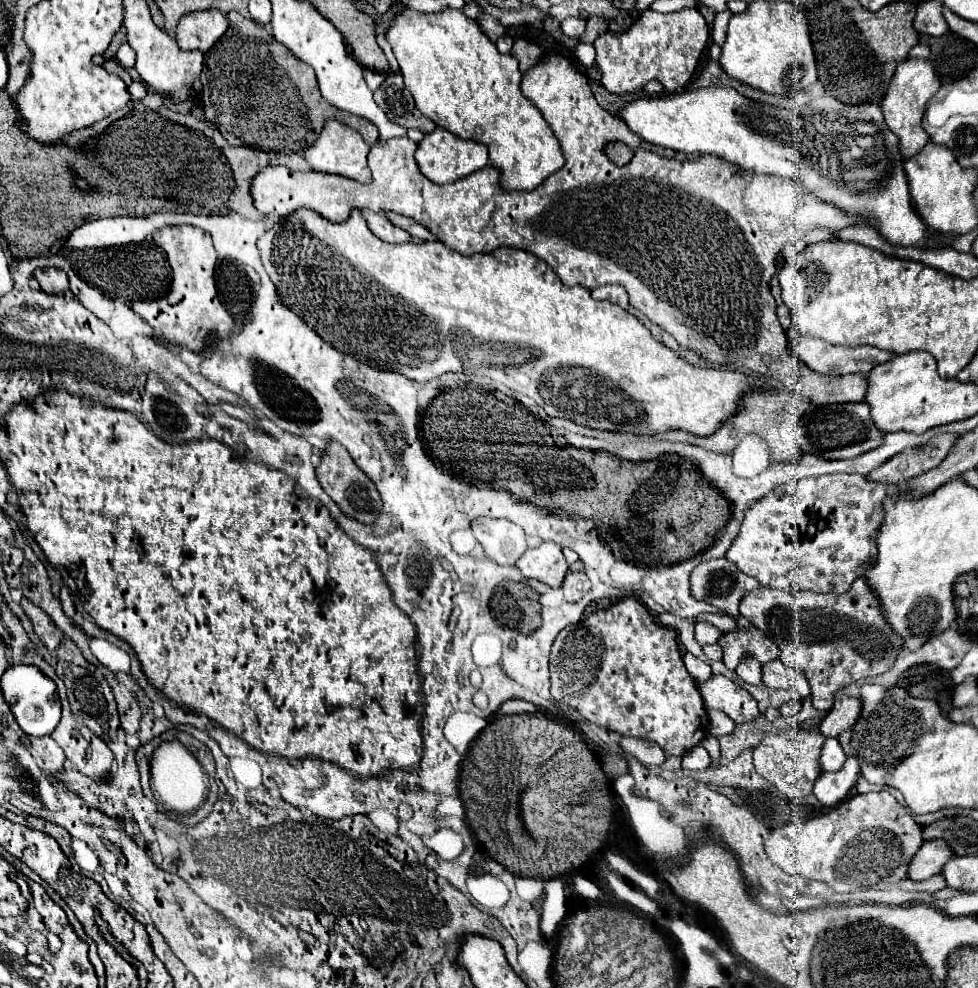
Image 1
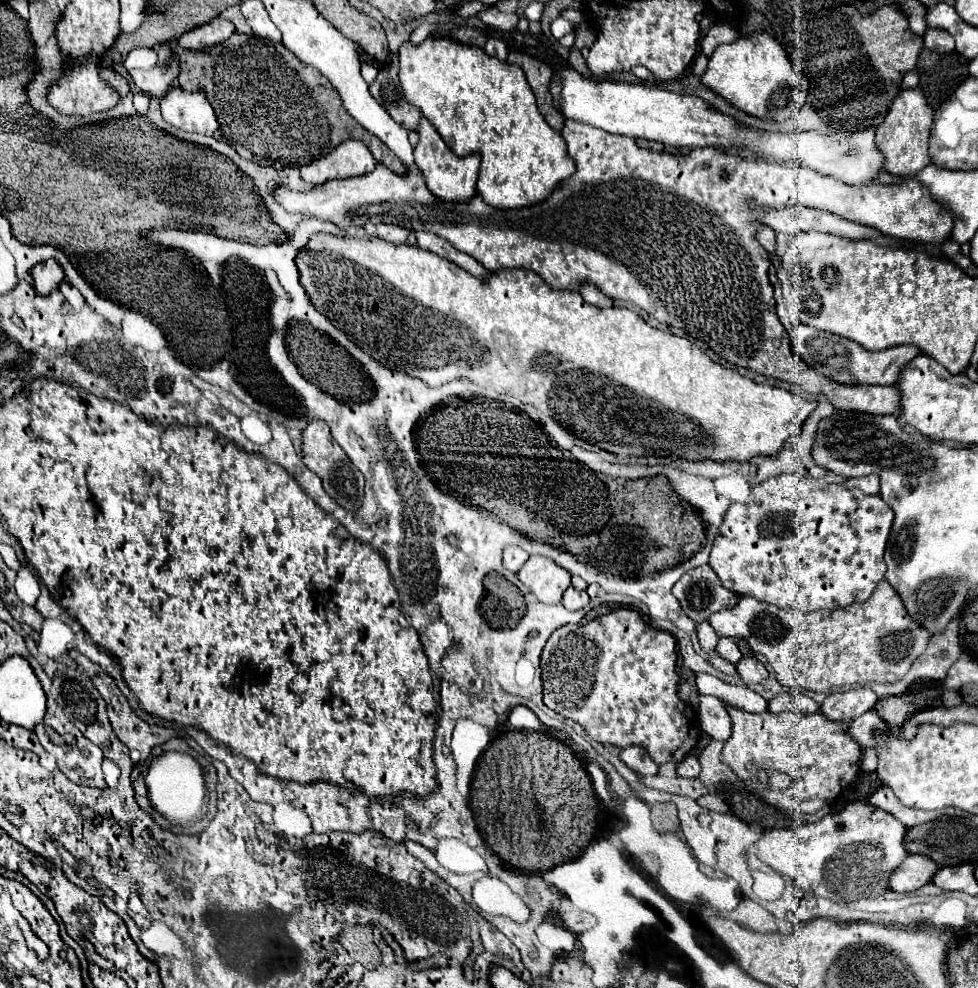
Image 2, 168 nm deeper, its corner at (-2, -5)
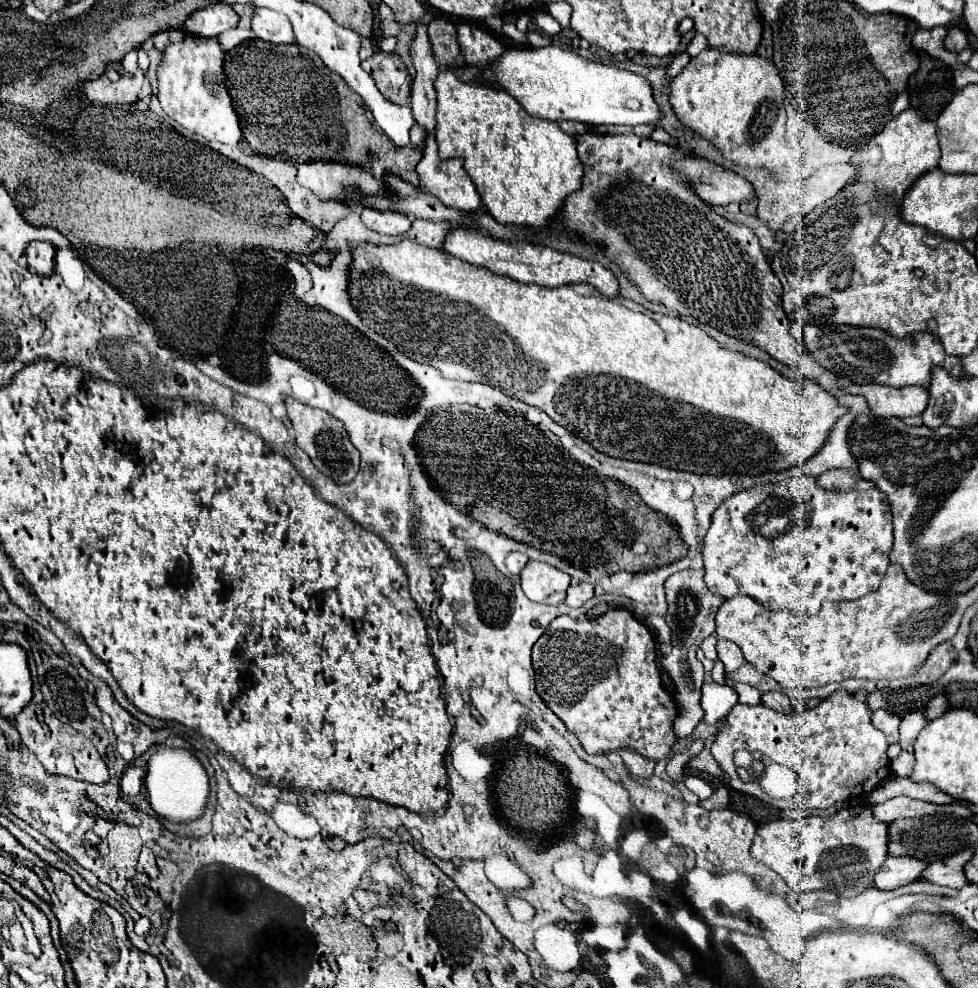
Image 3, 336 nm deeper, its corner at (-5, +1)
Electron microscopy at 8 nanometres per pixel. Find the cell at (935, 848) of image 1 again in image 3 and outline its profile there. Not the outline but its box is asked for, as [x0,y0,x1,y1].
[876,857,926,891]

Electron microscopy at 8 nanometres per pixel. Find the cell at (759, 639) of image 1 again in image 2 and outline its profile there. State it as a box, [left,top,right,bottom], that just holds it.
[715,637,741,663]

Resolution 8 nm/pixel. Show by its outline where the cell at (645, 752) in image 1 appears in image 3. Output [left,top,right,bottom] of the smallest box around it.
[618,749,656,777]

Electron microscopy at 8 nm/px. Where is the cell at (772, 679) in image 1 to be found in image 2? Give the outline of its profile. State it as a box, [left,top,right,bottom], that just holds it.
[735,655,767,685]

